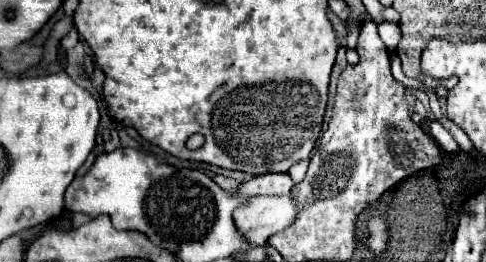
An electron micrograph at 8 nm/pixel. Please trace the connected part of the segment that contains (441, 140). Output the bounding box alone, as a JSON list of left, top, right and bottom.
[429,121,459,151]

